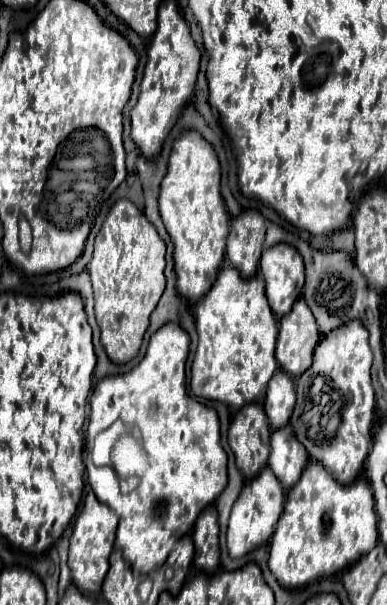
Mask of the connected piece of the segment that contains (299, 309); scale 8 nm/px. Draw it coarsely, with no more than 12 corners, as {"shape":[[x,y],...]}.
{"shape":[[298,298],[280,318],[276,360],[298,378],[320,330]]}

